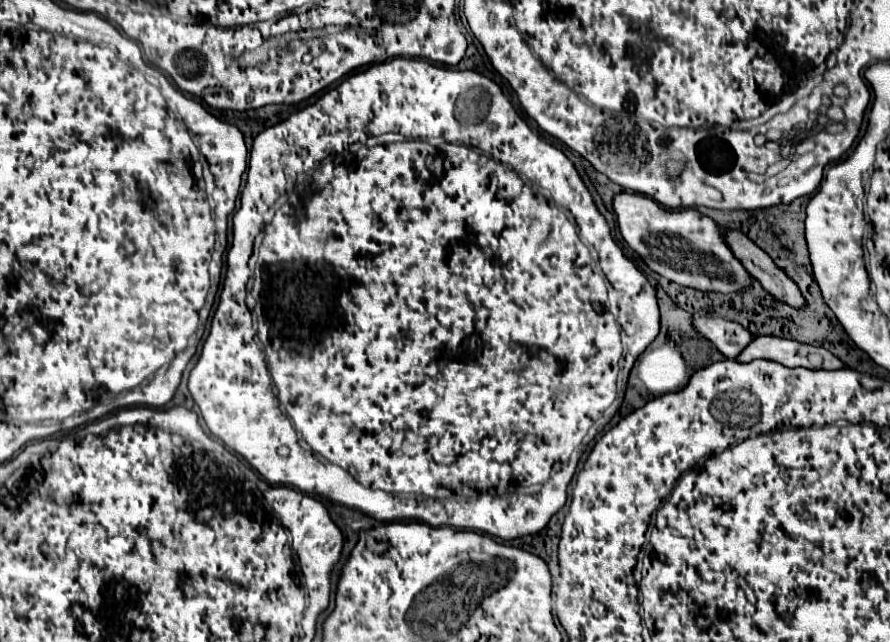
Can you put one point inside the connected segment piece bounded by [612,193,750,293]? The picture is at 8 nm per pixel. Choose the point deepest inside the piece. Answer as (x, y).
(682, 245)

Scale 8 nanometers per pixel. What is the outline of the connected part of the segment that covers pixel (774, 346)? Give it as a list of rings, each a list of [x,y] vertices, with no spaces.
[[[754,337],[750,345],[736,357],[736,361],[750,363],[754,359],[776,361],[784,367],[806,367],[806,369],[842,369],[842,361],[822,347],[782,339],[782,337]]]

